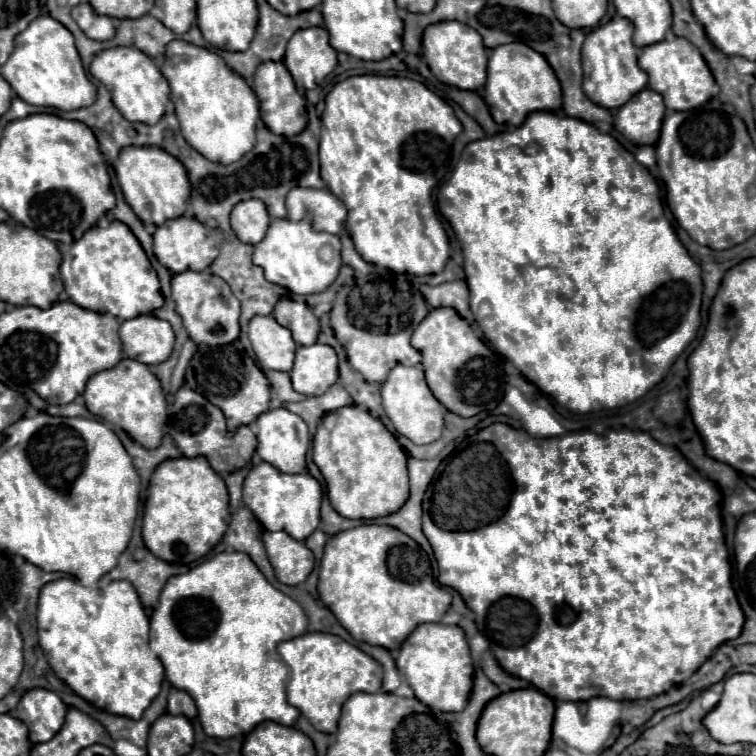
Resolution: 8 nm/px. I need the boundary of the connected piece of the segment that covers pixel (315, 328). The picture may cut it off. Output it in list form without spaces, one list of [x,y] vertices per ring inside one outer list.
[[[280,298],[278,304],[274,306],[274,318],[278,324],[286,326],[294,334],[294,340],[298,344],[310,346],[316,342],[320,324],[312,308],[306,302],[294,302],[290,298]]]

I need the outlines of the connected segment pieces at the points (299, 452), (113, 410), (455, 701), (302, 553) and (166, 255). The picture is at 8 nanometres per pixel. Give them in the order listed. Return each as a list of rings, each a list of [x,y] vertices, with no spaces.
[[[274,408],[268,412],[262,412],[256,422],[252,424],[256,430],[256,438],[258,438],[258,456],[272,464],[274,468],[282,470],[284,474],[302,474],[306,472],[306,452],[310,448],[310,434],[308,434],[308,426],[306,422],[286,410],[286,408]]]
[[[124,358],[114,368],[102,370],[90,378],[84,390],[86,408],[102,416],[104,420],[120,426],[144,448],[158,448],[164,436],[164,424],[168,418],[166,412],[166,398],[160,388],[158,378],[150,372],[150,368],[138,360]]]
[[[422,624],[402,644],[396,658],[398,672],[410,684],[416,698],[440,712],[460,712],[468,704],[472,692],[472,656],[468,640],[460,626],[446,624]]]
[[[264,532],[264,546],[278,580],[288,586],[302,584],[314,568],[314,554],[286,532]]]
[[[174,218],[162,226],[156,228],[154,232],[154,256],[162,266],[166,266],[170,272],[178,274],[184,270],[196,270],[202,272],[206,270],[218,256],[218,248],[212,240],[210,234],[206,234],[206,226],[200,224],[196,218]]]

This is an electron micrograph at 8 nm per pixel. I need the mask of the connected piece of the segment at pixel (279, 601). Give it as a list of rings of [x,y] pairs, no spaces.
[[[220,552],[202,564],[190,568],[186,574],[172,576],[160,602],[150,618],[150,650],[164,666],[166,680],[188,692],[198,706],[198,718],[208,736],[232,738],[248,734],[256,724],[272,720],[284,726],[294,726],[300,712],[286,700],[286,664],[276,656],[276,646],[284,640],[302,636],[308,618],[302,606],[290,596],[274,588],[252,558],[244,552]]]

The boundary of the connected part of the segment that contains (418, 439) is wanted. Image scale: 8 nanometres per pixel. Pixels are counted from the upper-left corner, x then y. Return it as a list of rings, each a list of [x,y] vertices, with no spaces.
[[[398,364],[394,370],[390,370],[388,380],[382,384],[382,406],[392,420],[394,428],[410,438],[414,444],[430,444],[440,438],[442,426],[444,426],[444,414],[448,412],[430,392],[422,366],[404,366]]]

